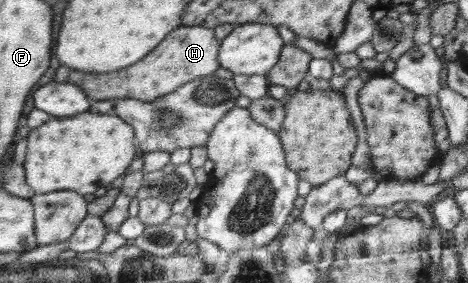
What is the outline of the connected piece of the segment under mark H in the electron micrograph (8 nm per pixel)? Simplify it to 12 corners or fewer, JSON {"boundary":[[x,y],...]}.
{"boundary":[[182,26],[144,63],[74,71],[92,99],[155,101],[220,69],[215,29]]}

